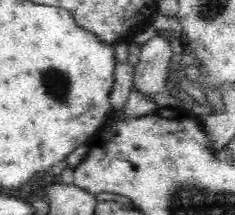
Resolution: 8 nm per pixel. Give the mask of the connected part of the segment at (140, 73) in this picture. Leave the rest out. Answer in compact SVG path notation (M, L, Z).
M153 36L142 45L141 57L135 65L133 89L137 88L153 101L158 109L183 109L182 101L168 95L168 66L174 55L171 44L163 36Z

